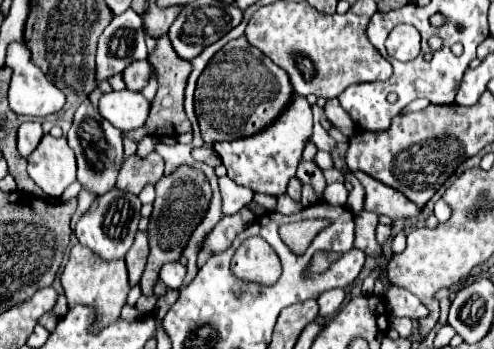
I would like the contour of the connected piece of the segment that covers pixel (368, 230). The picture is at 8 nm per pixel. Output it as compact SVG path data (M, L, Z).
M360 211L354 215L356 223L356 241L354 245L362 251L366 251L368 257L378 259L382 257L382 247L376 241L375 230L378 225L378 215L370 211Z

